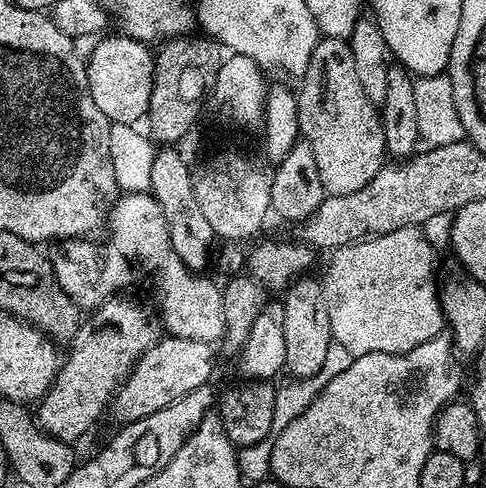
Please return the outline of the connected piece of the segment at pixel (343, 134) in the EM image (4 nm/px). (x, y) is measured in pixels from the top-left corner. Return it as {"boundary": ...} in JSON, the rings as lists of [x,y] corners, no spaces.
{"boundary":[[[320,37],[298,86],[299,133],[313,148],[324,191],[344,194],[364,187],[371,173],[380,169],[387,146],[380,111],[361,88],[350,41],[346,37]]]}

